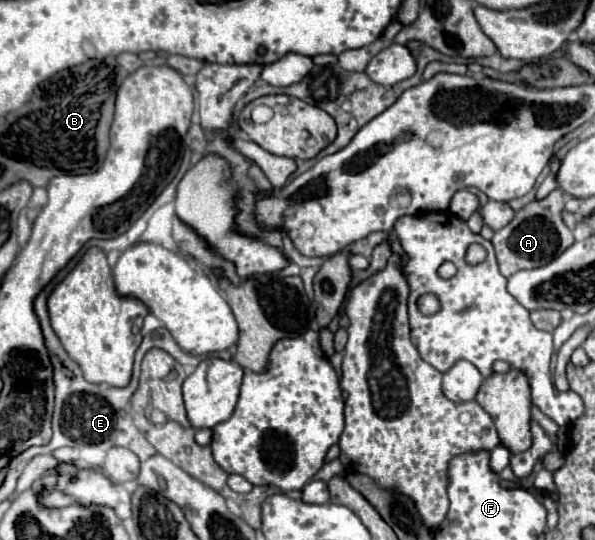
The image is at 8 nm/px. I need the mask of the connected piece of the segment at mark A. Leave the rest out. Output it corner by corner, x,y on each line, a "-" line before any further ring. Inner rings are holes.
553,190
547,198
529,202
515,214
511,224
495,232
491,242
495,246
497,262
503,276
509,278
517,270
545,266
573,244
573,232
565,226
561,212
563,212
563,192

